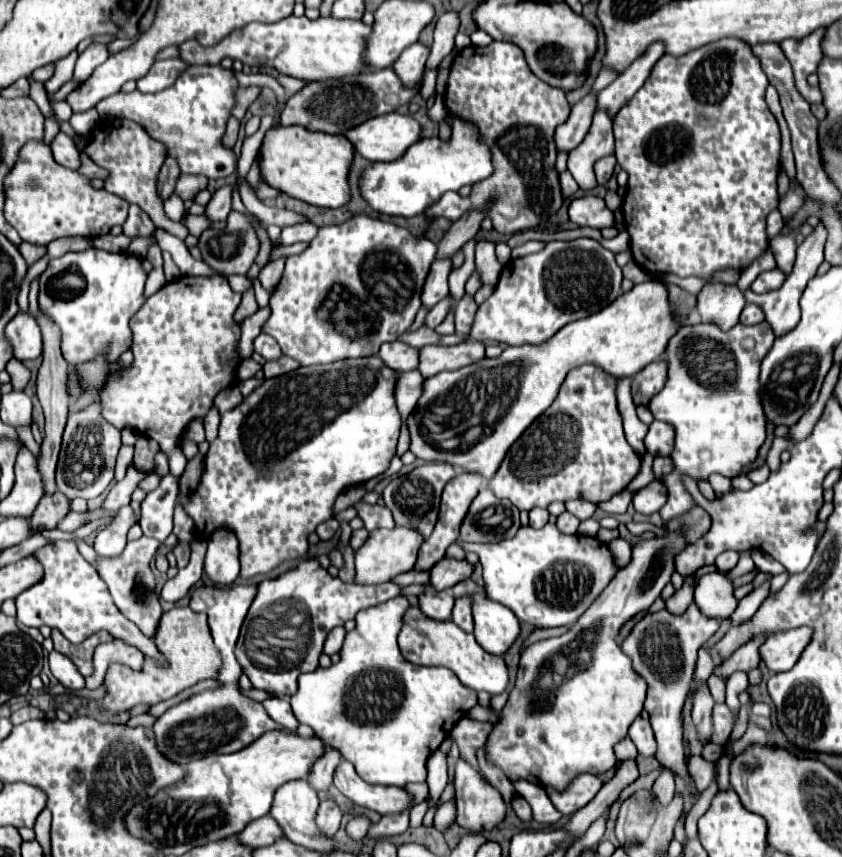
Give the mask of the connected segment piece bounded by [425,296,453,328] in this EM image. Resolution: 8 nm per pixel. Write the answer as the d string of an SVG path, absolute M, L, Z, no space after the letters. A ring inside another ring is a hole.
M451 296L443 298L437 306L433 306L433 308L429 310L429 314L427 314L427 318L425 318L425 326L429 326L429 328L439 326L439 324L445 320L445 316L449 314L451 306L453 306L453 298L451 298Z

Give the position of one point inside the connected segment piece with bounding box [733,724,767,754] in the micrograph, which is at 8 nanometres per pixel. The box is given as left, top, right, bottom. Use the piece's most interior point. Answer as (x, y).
(754, 734)

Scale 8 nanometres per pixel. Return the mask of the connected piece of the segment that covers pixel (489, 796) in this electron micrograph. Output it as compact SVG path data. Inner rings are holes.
M463 760L455 766L455 800L457 800L457 824L469 832L493 830L505 818L505 802L501 794L485 784L483 778Z

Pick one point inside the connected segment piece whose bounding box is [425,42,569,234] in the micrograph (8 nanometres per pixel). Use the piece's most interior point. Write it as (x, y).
(492, 88)

